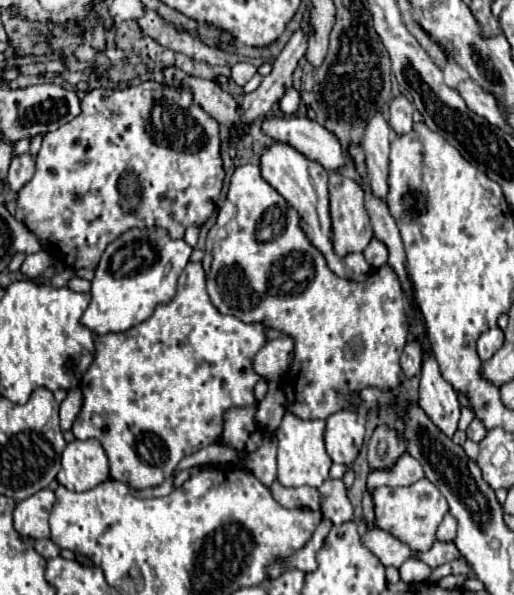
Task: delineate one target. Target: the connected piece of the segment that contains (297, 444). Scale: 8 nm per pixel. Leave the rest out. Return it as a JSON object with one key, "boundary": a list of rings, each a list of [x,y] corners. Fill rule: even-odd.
{"boundary":[[[284,414],[282,424],[276,430],[278,438],[278,482],[286,488],[314,486],[320,488],[328,478],[332,460],[324,448],[324,420],[300,420],[292,414]]]}

